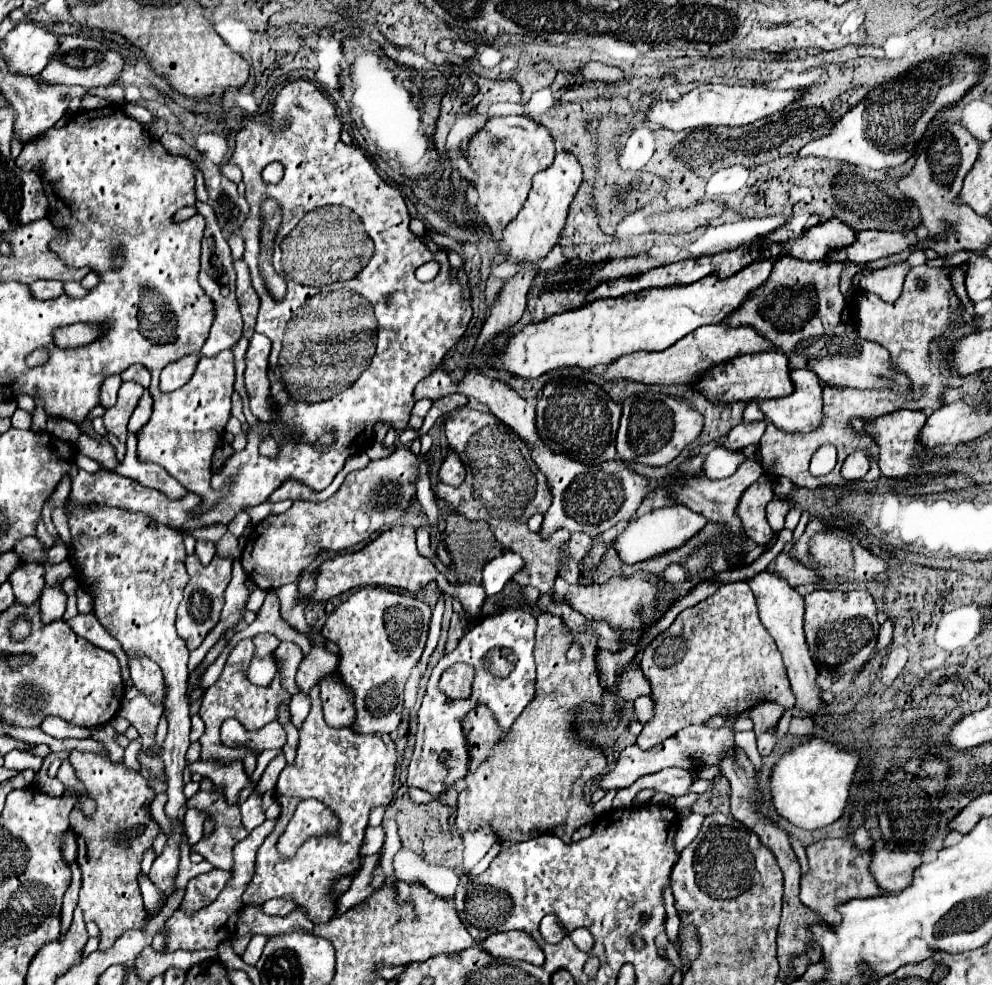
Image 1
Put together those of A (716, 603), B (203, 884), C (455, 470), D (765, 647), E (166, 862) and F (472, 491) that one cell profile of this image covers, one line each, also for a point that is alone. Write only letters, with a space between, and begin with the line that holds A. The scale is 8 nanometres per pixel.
A D
B
C
E
F

